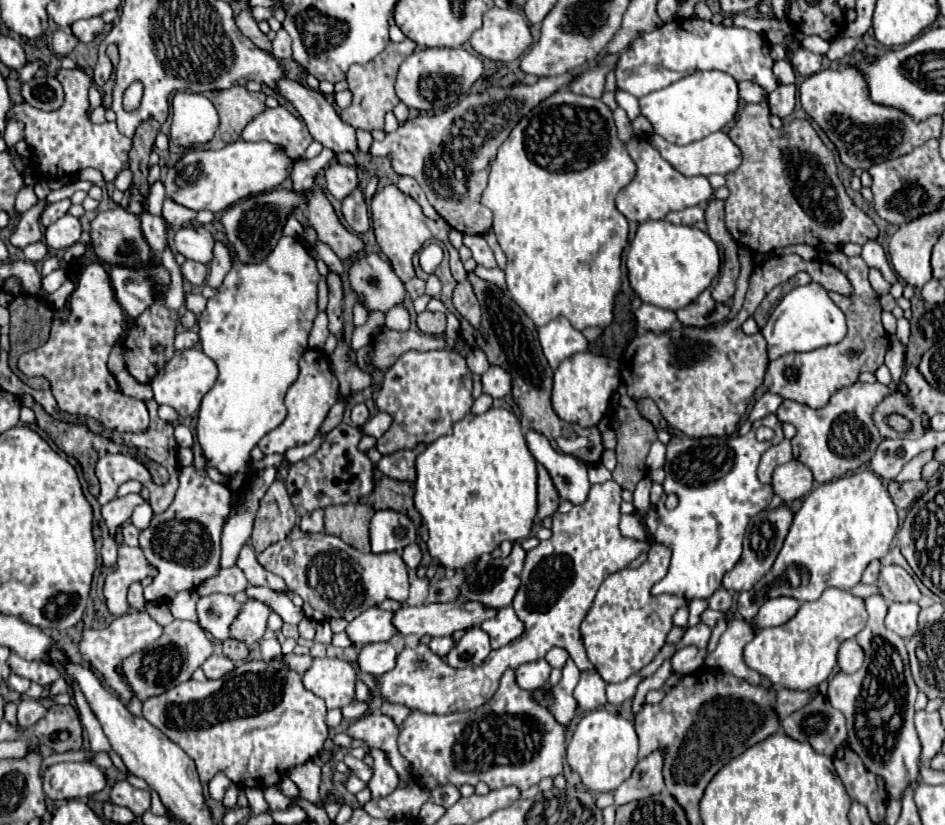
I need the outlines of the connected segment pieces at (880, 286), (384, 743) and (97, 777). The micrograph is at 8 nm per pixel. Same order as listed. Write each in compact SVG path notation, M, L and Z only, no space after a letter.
M870 268L870 284L872 284L872 288L876 290L878 296L888 294L890 292L890 286L892 286L890 282L884 280L884 276L882 276L882 272L878 268Z
M374 712L374 714L366 714L358 720L354 720L346 730L344 730L350 738L360 738L368 744L368 748L382 748L388 752L388 760L394 766L394 770L398 772L400 778L408 778L410 776L410 764L404 760L404 756L400 756L398 752L398 726L392 722L392 718Z
M60 762L42 772L44 792L52 800L86 798L106 786L104 772L92 762Z

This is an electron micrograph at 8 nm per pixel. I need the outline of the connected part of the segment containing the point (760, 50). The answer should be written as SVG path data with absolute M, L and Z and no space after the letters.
M680 18L634 40L634 44L618 60L616 86L618 90L640 98L672 84L680 78L680 74L692 74L694 70L722 70L738 82L756 82L770 94L778 86L778 80L772 74L774 60L768 56L768 48L768 40L758 32L740 26L714 26L700 18Z

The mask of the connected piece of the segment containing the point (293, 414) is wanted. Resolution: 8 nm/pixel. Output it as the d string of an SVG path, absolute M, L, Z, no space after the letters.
M306 350L300 358L300 374L298 378L294 380L294 384L288 388L286 392L286 408L288 408L288 416L286 420L274 428L272 432L268 432L258 448L264 452L264 454L278 454L278 452L286 452L288 448L294 448L294 446L302 446L306 444L308 440L314 438L314 434L318 432L320 424L324 422L328 410L332 408L332 404L336 402L338 398L338 380L328 364L328 356L324 352L318 352L318 350Z

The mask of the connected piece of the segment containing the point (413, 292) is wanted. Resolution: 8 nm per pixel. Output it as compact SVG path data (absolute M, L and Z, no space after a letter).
M412 278L412 280L408 280L404 286L406 286L406 292L410 294L412 300L416 300L418 296L424 294L424 280L420 280L420 278Z

